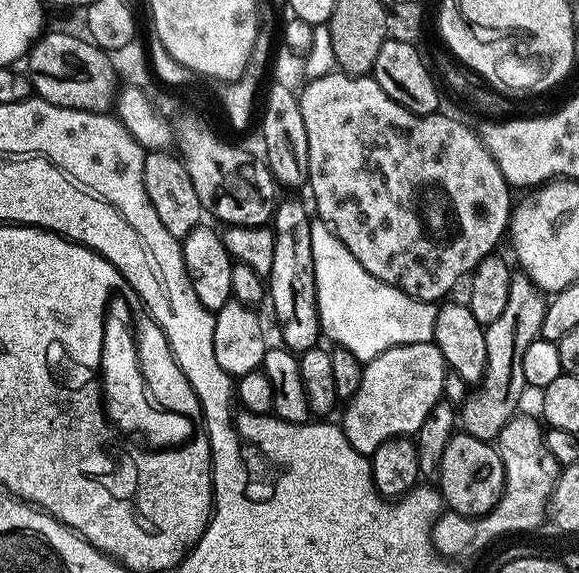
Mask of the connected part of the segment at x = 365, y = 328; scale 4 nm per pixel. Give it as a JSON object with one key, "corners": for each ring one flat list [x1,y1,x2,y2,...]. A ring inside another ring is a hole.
{"corners":[[313,219,310,226,310,251,314,254,314,286,316,287,316,310,320,319,320,330,329,336,335,347,344,348,361,362,378,358,386,350,403,344,426,344,432,340,437,305,426,300,415,300,393,284,382,282,346,250,346,242,332,232,323,220]]}

